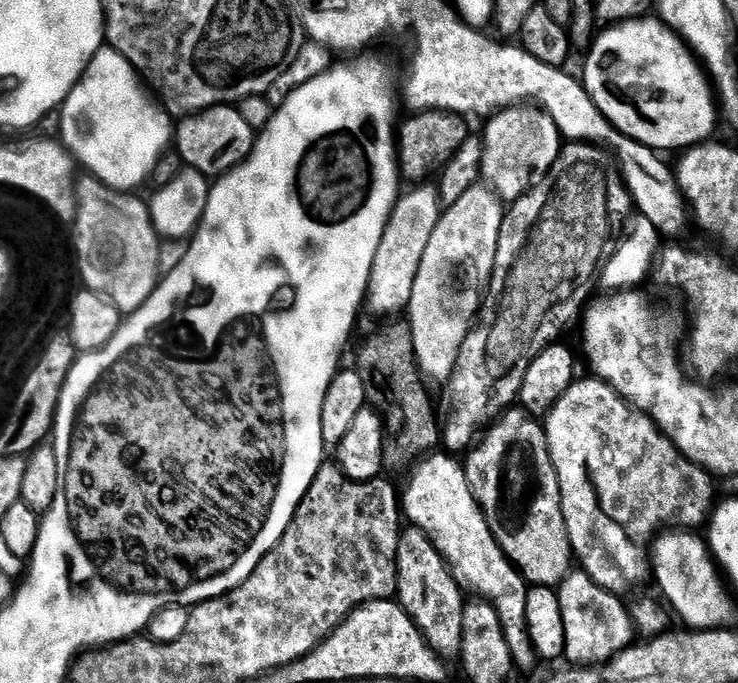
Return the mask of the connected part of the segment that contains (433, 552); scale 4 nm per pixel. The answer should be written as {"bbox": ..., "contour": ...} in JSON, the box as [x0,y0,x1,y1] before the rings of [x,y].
{"bbox":[394,526,466,657],"contour":[[[408,526],[400,533],[400,545],[396,551],[394,596],[402,611],[416,624],[425,643],[437,657],[459,657],[462,614],[466,600],[460,586],[441,559],[440,552],[420,528]]]}

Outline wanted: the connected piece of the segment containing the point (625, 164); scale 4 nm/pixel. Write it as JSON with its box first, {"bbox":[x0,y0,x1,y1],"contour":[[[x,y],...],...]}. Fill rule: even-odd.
{"bbox":[610,129,690,237],"contour":[[[618,129],[610,132],[610,150],[616,154],[618,172],[622,183],[628,190],[635,211],[641,216],[650,218],[650,226],[654,226],[661,237],[676,236],[690,224],[690,209],[684,195],[680,193],[680,185],[676,182],[675,171],[667,168],[659,160],[657,153],[629,136],[624,136]],[[620,159],[620,164],[619,160]]]}

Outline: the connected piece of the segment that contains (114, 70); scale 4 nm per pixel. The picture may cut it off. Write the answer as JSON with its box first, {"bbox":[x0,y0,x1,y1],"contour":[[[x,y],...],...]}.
{"bbox":[58,46,174,193],"contour":[[[101,46],[89,58],[80,79],[73,85],[58,109],[61,136],[59,139],[79,163],[81,160],[88,167],[87,171],[96,179],[117,192],[131,193],[149,174],[164,147],[167,144],[169,147],[174,140],[173,123],[170,120],[168,122],[167,114],[152,99],[153,93],[136,73],[134,66],[130,66],[130,62],[126,62],[126,58],[118,54],[118,50]]]}

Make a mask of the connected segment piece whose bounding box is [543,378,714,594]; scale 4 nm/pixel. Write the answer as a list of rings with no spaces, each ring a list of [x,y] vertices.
[[[587,378],[588,380],[577,379],[568,387],[556,400],[556,405],[546,413],[546,419],[543,421],[544,436],[548,439],[548,453],[552,459],[552,465],[558,478],[560,487],[560,505],[562,514],[566,522],[566,530],[570,538],[570,546],[575,563],[579,565],[582,571],[588,575],[598,586],[602,586],[607,592],[617,594],[623,593],[624,576],[636,576],[640,572],[640,563],[645,563],[646,556],[640,553],[640,547],[653,543],[654,537],[661,530],[696,530],[700,523],[703,525],[709,519],[710,513],[714,508],[714,499],[712,500],[713,477],[704,469],[700,468],[694,462],[690,462],[683,456],[676,447],[664,437],[663,432],[657,428],[648,416],[643,412],[636,411],[632,405],[626,403],[621,396],[609,387],[604,380]]]

